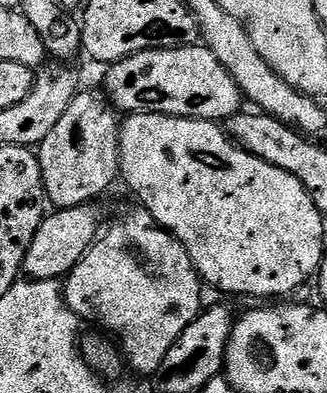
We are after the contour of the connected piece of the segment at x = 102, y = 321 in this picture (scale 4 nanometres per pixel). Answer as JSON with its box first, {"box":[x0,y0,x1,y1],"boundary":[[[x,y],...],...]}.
{"box":[64,206,203,374],"boundary":[[[133,206],[108,228],[109,225],[103,235],[93,241],[87,254],[64,281],[65,305],[77,315],[78,321],[90,320],[93,323],[90,325],[114,337],[130,369],[152,374],[159,370],[163,358],[167,358],[167,350],[175,346],[179,334],[201,315],[203,281],[185,247],[167,229],[159,227],[145,208]]]}

